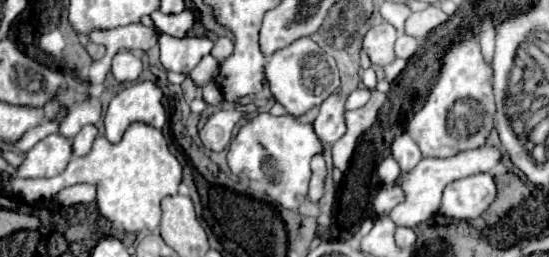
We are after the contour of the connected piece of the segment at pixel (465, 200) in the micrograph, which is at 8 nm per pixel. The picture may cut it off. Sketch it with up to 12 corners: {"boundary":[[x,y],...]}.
{"boundary":[[491,174],[451,182],[441,214],[469,220],[495,200]]}

